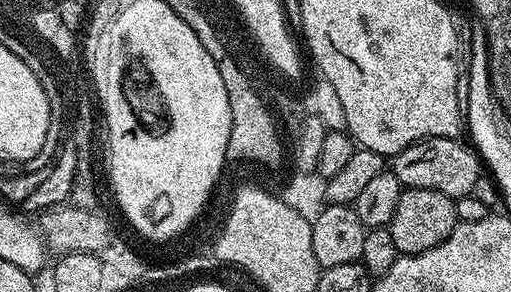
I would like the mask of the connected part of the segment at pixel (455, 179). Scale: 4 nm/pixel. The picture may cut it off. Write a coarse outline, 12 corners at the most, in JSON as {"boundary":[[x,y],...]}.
{"boundary":[[426,137],[392,158],[404,188],[472,194],[481,158],[464,140]]}

